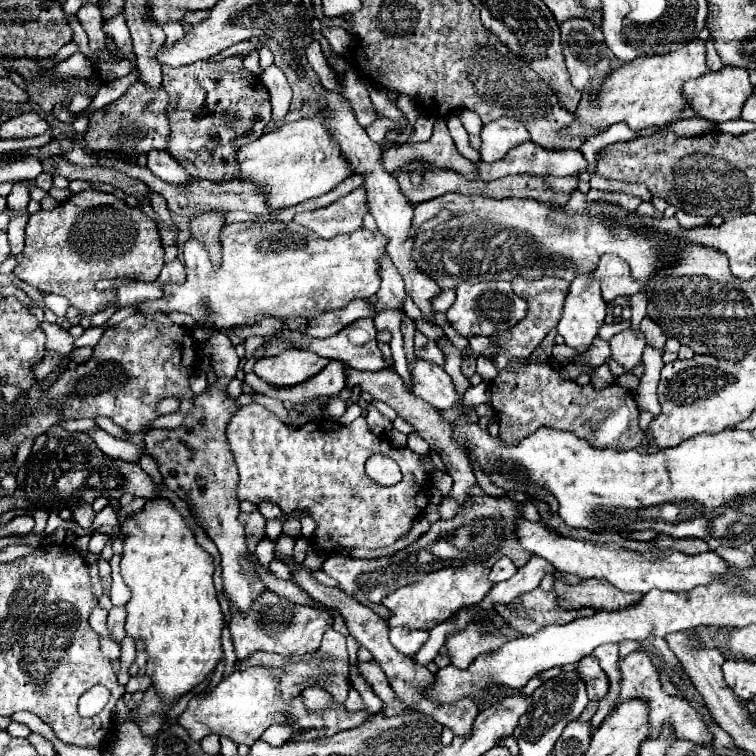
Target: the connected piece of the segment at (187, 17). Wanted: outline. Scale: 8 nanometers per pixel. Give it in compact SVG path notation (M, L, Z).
M194 10L194 12L186 12L182 16L184 24L202 24L208 18L208 10Z

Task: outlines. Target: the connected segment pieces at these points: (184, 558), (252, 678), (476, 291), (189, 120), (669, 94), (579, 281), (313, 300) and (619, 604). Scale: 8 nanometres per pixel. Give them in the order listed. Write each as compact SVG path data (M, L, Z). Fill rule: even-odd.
M168 498L146 500L140 512L130 514L120 522L120 532L124 534L124 552L120 562L120 574L124 582L132 588L132 598L126 604L126 632L132 638L142 638L146 642L148 664L146 674L152 678L158 694L172 702L184 692L198 686L216 668L222 658L220 630L224 626L224 614L216 600L216 590L212 584L214 562L212 556L198 546L194 532L188 522L176 512Z
M328 630L322 640L322 652L330 656L328 662L312 662L312 664L290 664L284 670L270 670L262 666L248 668L244 672L232 672L228 678L224 678L216 688L208 690L202 696L192 696L188 702L186 712L182 712L176 722L188 730L190 738L200 742L208 734L222 734L236 744L252 746L262 732L272 724L286 724L286 710L292 700L292 696L298 696L310 682L320 682L322 678L328 678L324 682L324 690L332 694L332 698L340 704L348 698L348 652L346 652L346 638L336 632Z
M480 282L478 286L458 286L456 288L456 302L452 308L448 308L446 318L454 326L454 330L462 336L482 334L482 336L494 336L496 332L504 332L516 324L516 320L522 320L526 312L526 302L518 298L510 282Z
M230 56L220 62L196 62L188 66L178 66L172 68L168 64L162 66L162 86L166 88L170 96L170 106L168 106L168 116L170 116L170 144L168 152L188 170L190 176L196 178L206 178L212 182L222 182L228 172L232 172L232 164L228 166L228 156L240 148L240 144L248 144L254 138L258 138L266 124L270 122L272 116L272 106L270 106L270 96L264 84L260 84L260 78L248 72L242 66L240 56ZM224 116L232 116L234 124L226 124Z
M692 40L688 46L682 46L676 52L660 56L640 56L620 68L612 70L608 80L598 88L596 100L588 100L588 94L582 92L580 108L576 110L576 120L564 132L572 136L592 136L606 130L610 124L626 122L632 130L642 130L650 126L666 126L672 120L690 108L688 98L682 92L682 84L690 78L700 78L710 68L706 66L706 42Z
M588 272L572 280L556 330L564 336L568 346L584 352L598 334L598 328L604 324L604 316L606 302L600 294L600 282L594 272Z
M234 222L226 224L220 230L220 246L222 246L222 264L216 268L210 260L208 248L194 234L184 242L184 268L186 282L162 282L162 298L146 300L138 306L138 312L144 316L154 314L170 314L182 312L190 314L194 322L202 322L214 326L216 330L226 330L234 326L250 326L262 316L274 316L286 320L288 316L302 316L306 320L318 318L324 312L344 308L354 298L370 298L380 288L378 260L384 254L386 238L376 232L368 232L360 228L352 234L334 236L332 240L324 240L314 232L304 230L296 222Z
M554 580L554 590L560 596L562 606L582 608L590 606L596 610L620 610L640 602L642 594L626 594L606 580L584 580L578 586L566 586L560 580Z

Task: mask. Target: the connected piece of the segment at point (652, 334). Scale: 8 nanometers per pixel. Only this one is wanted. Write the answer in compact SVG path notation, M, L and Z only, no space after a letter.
M644 318L644 320L642 320L640 332L646 336L646 342L648 342L648 344L652 344L652 346L656 346L656 348L660 348L660 350L664 348L666 338L662 338L662 332L660 332L658 324L654 324L650 318Z

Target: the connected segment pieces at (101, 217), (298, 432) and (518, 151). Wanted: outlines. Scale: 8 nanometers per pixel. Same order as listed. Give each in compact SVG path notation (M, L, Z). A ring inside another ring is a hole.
M88 188L78 194L72 194L66 202L62 202L54 210L38 210L30 216L26 224L22 258L14 268L14 276L28 284L34 284L44 294L52 292L66 296L70 304L82 312L82 316L92 316L116 302L115 290L96 292L95 284L98 280L136 276L144 282L152 282L158 278L162 266L164 266L164 248L156 224L138 206L128 206L114 194Z
M250 404L250 406L238 408L232 414L226 426L226 436L240 472L240 482L236 490L238 498L250 500L256 506L264 500L270 500L278 504L284 514L290 514L292 510L308 512L316 522L316 530L310 542L324 552L342 552L346 548L374 550L374 548L392 546L394 542L408 536L414 520L422 516L430 500L432 488L430 488L430 478L422 464L422 456L412 452L410 448L394 448L384 434L374 434L362 416L348 426L338 424L336 420L320 418L320 420L308 422L302 428L290 428L282 424L264 406ZM372 454L384 454L396 460L402 470L402 480L388 488L376 482L368 482L368 476L364 472L364 462Z
M528 140L512 148L500 162L478 162L478 170L482 180L494 180L508 174L570 176L586 170L586 160L578 150L546 150Z

